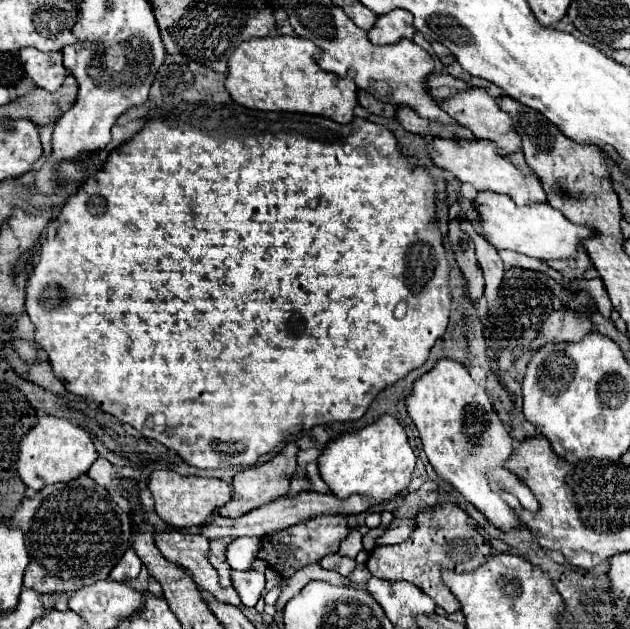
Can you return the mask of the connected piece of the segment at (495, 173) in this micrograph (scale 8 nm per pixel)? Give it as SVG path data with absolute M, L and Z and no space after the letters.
M432 139L426 145L426 153L430 155L432 163L444 171L450 171L458 181L462 183L472 183L478 191L490 189L494 193L508 195L516 205L526 205L526 203L546 203L546 193L542 189L542 183L538 177L524 175L520 169L516 169L506 157L496 153L496 147L488 141L464 141L464 139Z

